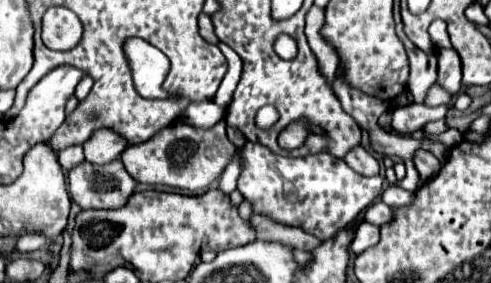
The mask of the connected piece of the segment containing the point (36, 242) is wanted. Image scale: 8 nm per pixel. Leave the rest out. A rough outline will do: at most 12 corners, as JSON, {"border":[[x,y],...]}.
{"border":[[38,234],[22,236],[16,242],[18,252],[32,252],[46,246]]}

